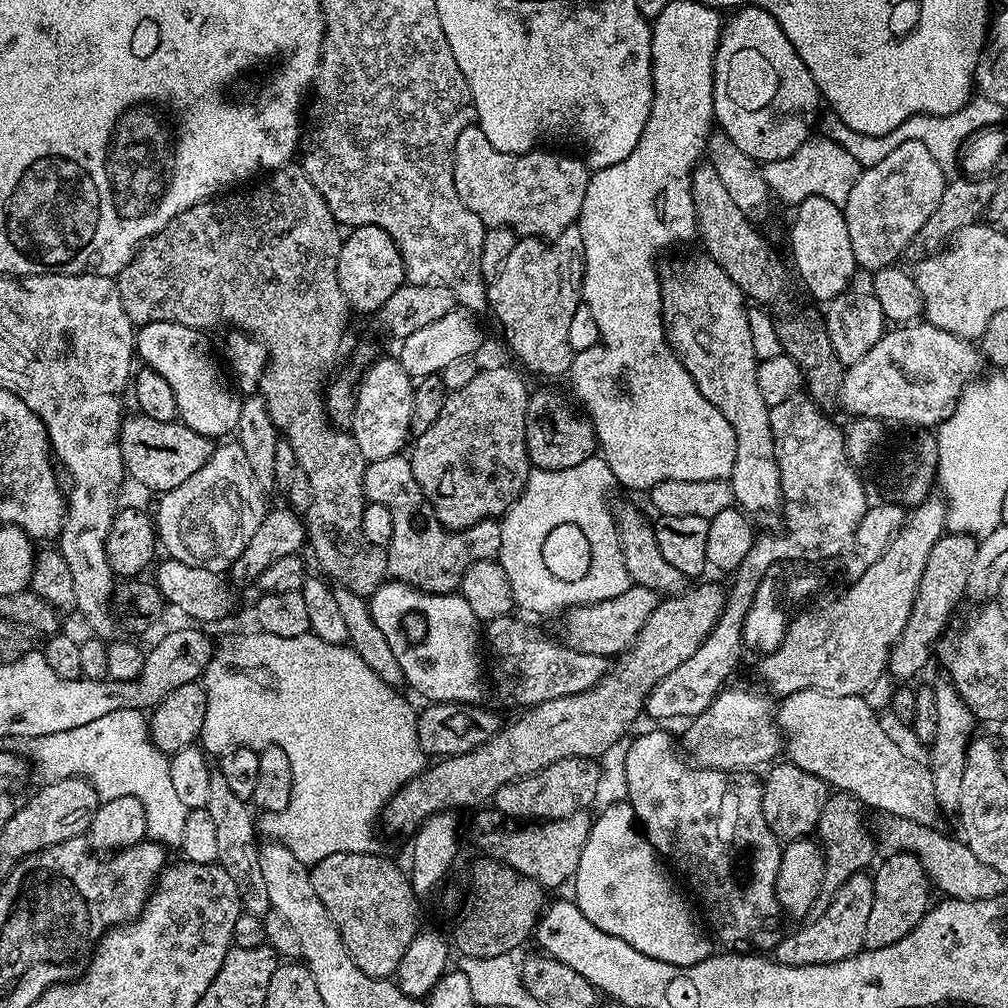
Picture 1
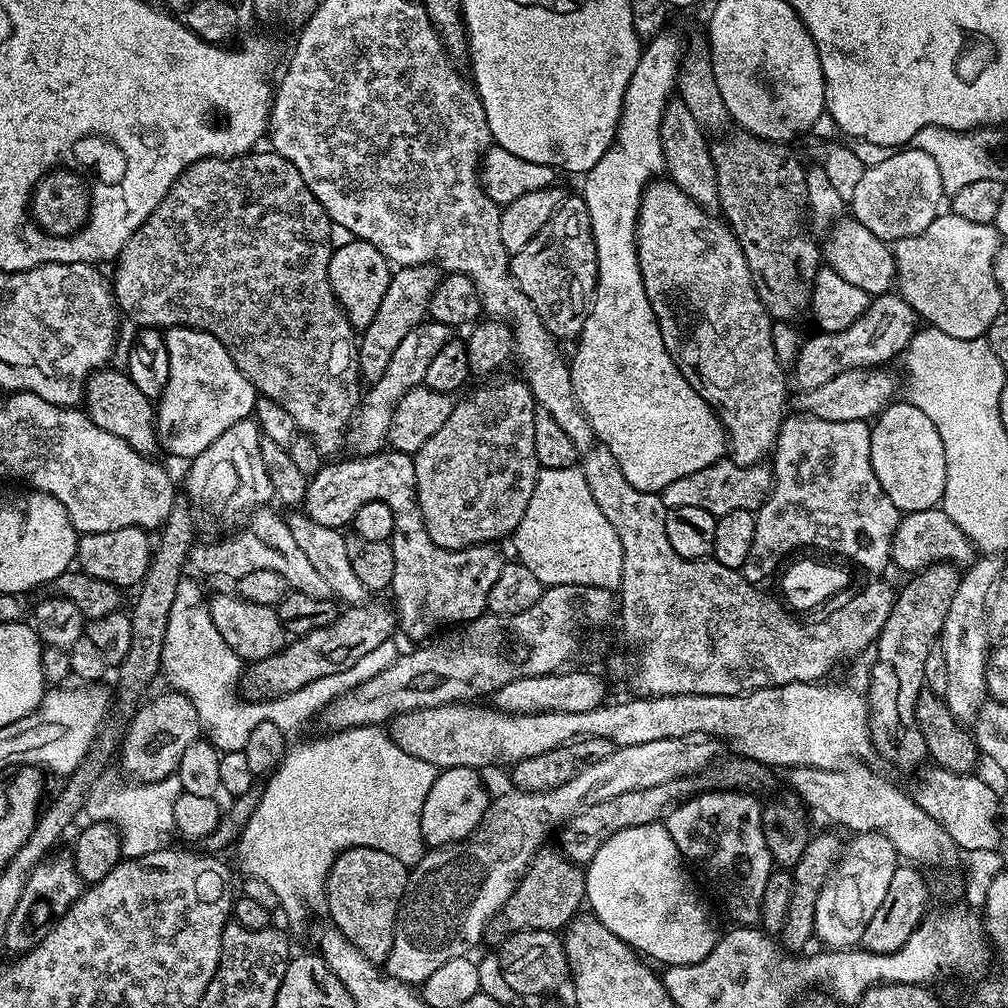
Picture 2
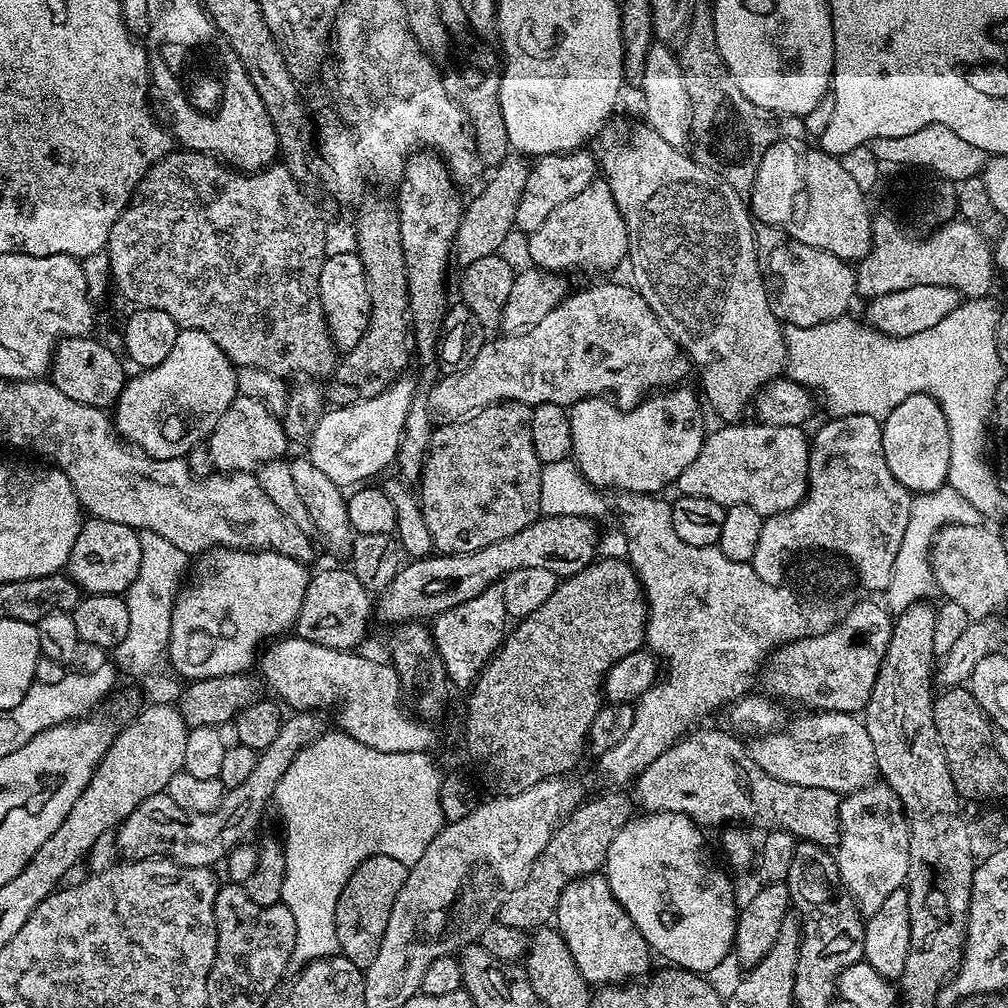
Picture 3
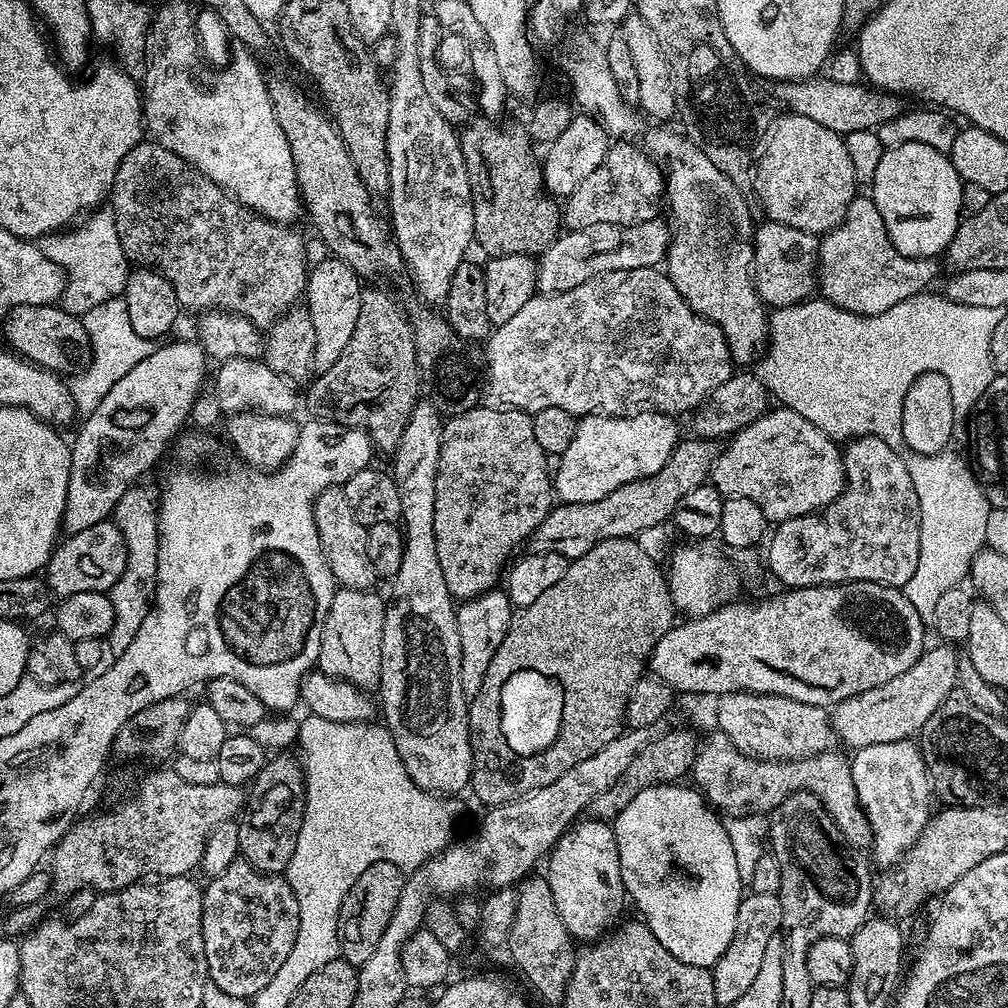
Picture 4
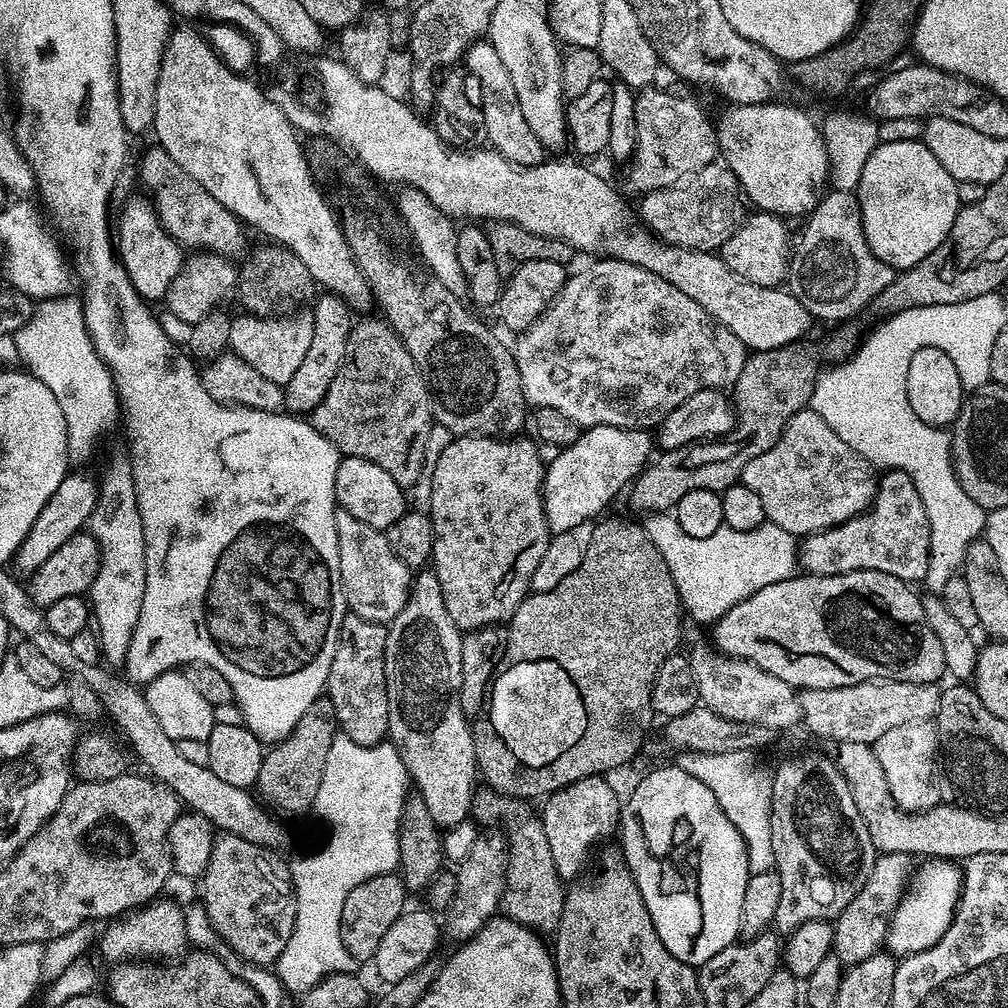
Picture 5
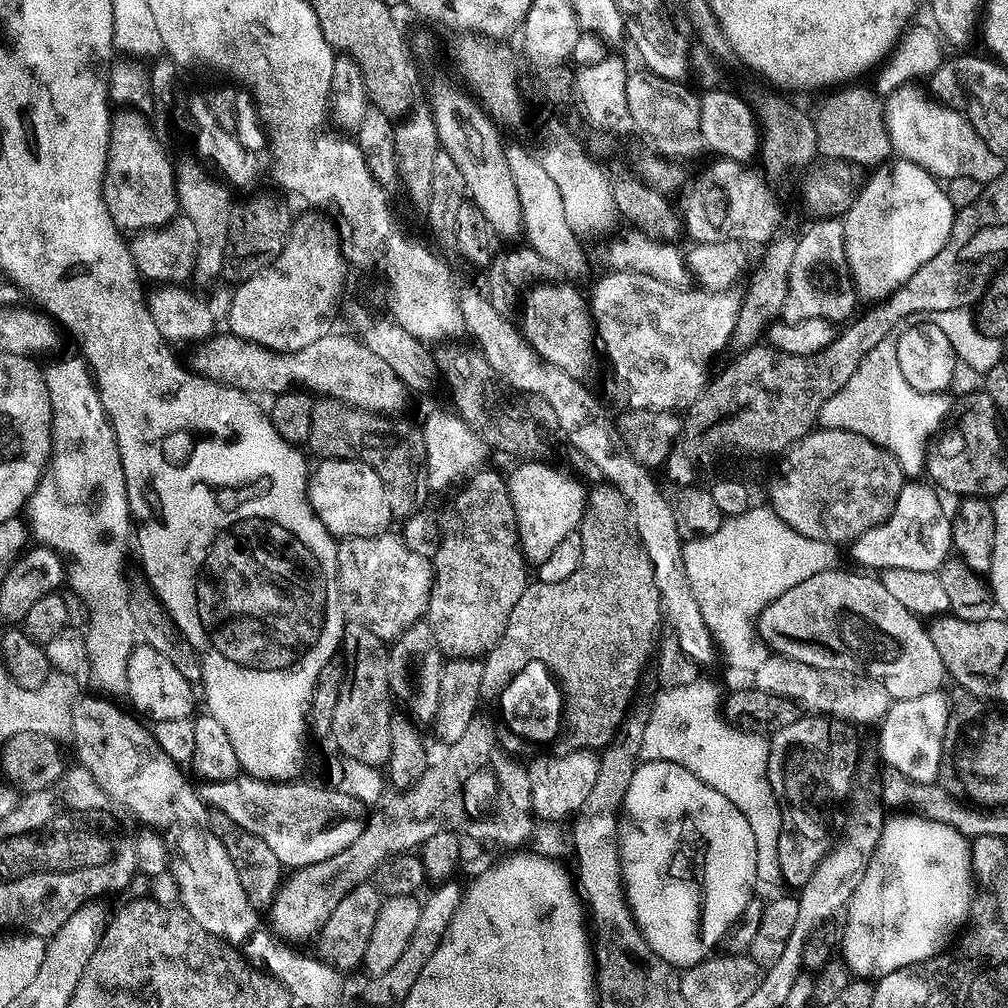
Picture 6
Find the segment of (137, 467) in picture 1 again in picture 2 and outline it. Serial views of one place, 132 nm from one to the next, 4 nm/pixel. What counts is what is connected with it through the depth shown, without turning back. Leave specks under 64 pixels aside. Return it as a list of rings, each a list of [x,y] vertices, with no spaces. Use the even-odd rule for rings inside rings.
[[[105,366],[89,376],[88,383],[84,386],[83,407],[94,422],[94,426],[102,426],[102,430],[122,438],[126,446],[146,457],[151,457],[152,451],[157,451],[158,448],[153,401],[148,400],[146,394],[142,394],[138,386],[134,386],[134,382],[130,382],[127,371],[120,369],[119,372],[112,367]]]

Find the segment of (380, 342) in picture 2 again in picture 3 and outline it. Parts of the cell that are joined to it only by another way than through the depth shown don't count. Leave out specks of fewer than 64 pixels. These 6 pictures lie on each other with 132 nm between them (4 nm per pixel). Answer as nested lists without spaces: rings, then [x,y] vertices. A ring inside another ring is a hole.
[[[510,152],[499,163],[482,192],[461,211],[461,218],[453,240],[453,259],[457,267],[463,268],[479,258],[493,256],[502,249],[508,234],[515,227],[518,204],[525,193],[526,180],[531,172],[529,159],[517,152]]]

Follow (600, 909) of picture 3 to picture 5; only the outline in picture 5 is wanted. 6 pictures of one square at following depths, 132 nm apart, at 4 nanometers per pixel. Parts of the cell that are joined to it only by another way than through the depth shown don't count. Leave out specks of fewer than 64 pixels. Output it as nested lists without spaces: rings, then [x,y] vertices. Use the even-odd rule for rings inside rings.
[[[587,776],[570,786],[560,788],[543,801],[542,819],[546,830],[546,842],[550,842],[550,854],[554,858],[554,870],[558,870],[561,880],[575,881],[583,877],[584,863],[595,844],[603,845],[608,835],[620,827],[622,811],[621,797],[616,797],[611,779],[604,776]]]

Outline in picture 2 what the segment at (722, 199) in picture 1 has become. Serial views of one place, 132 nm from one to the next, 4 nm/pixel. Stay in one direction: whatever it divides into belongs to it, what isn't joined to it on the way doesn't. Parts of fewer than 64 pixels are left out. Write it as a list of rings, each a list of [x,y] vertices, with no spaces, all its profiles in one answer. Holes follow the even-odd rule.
[[[679,98],[668,101],[659,134],[662,135],[664,166],[672,183],[678,185],[701,208],[715,209],[718,205],[718,178],[712,161],[711,145],[686,104]]]

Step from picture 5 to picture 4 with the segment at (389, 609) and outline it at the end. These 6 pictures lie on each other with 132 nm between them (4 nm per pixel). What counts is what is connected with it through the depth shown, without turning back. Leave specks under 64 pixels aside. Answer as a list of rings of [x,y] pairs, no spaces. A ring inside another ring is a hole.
[[[337,486],[322,490],[322,494],[318,494],[318,498],[313,502],[312,509],[314,510],[314,526],[318,526],[318,542],[322,542],[322,550],[326,554],[326,562],[334,574],[337,585],[350,590],[369,591],[375,585],[372,583],[377,583],[378,577],[374,570],[374,562],[370,560],[370,554],[366,548],[368,529],[365,525],[359,524],[352,516],[350,502],[346,502],[346,494],[343,487]]]

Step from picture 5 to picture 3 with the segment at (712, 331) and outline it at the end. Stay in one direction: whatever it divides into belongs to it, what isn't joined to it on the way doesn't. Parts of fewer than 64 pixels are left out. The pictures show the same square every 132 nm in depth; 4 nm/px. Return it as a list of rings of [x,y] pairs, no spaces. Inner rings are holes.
[[[631,283],[625,284],[596,284],[593,288],[584,288],[581,292],[573,291],[564,297],[561,304],[554,310],[550,310],[546,314],[546,318],[542,318],[542,322],[538,322],[534,326],[530,326],[525,332],[519,334],[500,334],[497,340],[489,339],[485,341],[482,349],[478,352],[473,362],[470,362],[466,369],[458,372],[445,373],[441,375],[437,382],[431,385],[426,392],[428,405],[433,413],[441,419],[454,421],[464,419],[475,412],[490,407],[494,404],[502,404],[505,402],[515,402],[518,404],[527,404],[535,406],[538,404],[563,404],[571,406],[577,404],[579,400],[589,400],[591,396],[611,398],[616,407],[626,409],[634,408],[641,400],[659,393],[661,390],[671,390],[677,386],[683,385],[684,380],[690,373],[690,361],[688,355],[680,349],[678,342],[674,342],[674,338],[670,338],[670,334],[666,330],[666,326],[662,326],[662,322],[658,322],[658,318],[654,314],[654,310],[650,310],[650,306],[646,302],[646,298],[642,298],[642,294],[636,291]]]

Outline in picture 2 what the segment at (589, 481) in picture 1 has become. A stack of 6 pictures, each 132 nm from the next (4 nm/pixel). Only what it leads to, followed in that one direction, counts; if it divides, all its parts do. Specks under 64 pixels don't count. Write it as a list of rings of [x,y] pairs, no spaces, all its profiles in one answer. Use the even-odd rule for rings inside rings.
[[[578,466],[540,469],[536,476],[534,494],[530,498],[530,506],[526,506],[526,514],[522,514],[522,522],[518,522],[516,527],[515,540],[515,559],[524,564],[526,570],[534,574],[534,578],[538,578],[541,586],[581,584],[619,589],[622,578],[622,542],[618,542],[614,526],[606,522],[606,514],[598,510],[598,502],[594,502],[594,494],[590,494],[590,486],[586,486],[586,478]]]

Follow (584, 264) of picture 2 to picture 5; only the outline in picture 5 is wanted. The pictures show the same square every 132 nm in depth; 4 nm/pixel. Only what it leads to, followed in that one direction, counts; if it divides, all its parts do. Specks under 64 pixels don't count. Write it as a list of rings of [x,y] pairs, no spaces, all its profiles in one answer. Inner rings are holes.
[[[646,87],[636,98],[641,145],[627,168],[628,184],[639,194],[681,183],[698,170],[713,164],[718,156],[714,120],[704,113],[703,106],[692,96],[679,96],[676,92],[658,87]]]

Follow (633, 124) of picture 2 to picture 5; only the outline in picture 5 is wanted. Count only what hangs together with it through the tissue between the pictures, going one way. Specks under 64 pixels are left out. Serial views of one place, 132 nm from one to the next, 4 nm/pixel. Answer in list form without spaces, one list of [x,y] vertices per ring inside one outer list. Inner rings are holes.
[[[594,426],[593,428],[583,429],[575,442],[569,448],[557,451],[556,457],[553,460],[549,459],[546,464],[546,471],[544,474],[544,509],[546,510],[546,522],[548,523],[549,533],[555,534],[558,532],[565,532],[566,530],[574,530],[574,526],[582,526],[583,524],[595,521],[601,515],[600,511],[615,498],[616,495],[623,493],[625,489],[631,485],[632,481],[644,471],[646,465],[653,459],[654,451],[652,452],[652,444],[654,448],[654,440],[652,440],[647,431],[644,430],[625,430],[622,428],[615,428],[614,426]]]

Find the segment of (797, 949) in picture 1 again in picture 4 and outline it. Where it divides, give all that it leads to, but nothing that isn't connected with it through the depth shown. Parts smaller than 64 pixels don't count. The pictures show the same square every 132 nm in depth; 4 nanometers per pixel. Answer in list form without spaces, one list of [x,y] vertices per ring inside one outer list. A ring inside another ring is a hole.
[[[912,740],[878,742],[874,746],[855,749],[851,757],[852,777],[860,804],[872,828],[871,859],[888,870],[900,863],[904,853],[920,837],[933,815],[934,789],[924,764],[924,756]]]

